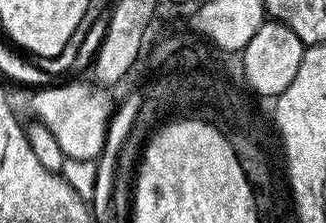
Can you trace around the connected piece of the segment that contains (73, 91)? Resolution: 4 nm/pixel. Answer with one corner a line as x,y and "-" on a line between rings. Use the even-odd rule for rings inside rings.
72,81
69,85
52,83
47,87
37,88
33,92
36,94
32,97
32,113
36,116
33,118
45,125
54,139
58,139
58,147
62,147
65,158
96,161
103,151
108,123
114,110
114,99
112,101
108,94
111,92
107,88
93,87
85,81

